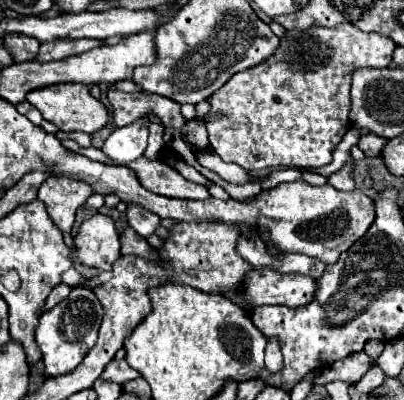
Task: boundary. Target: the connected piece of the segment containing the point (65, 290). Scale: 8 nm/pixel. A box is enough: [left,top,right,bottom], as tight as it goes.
[40,284,70,314]

